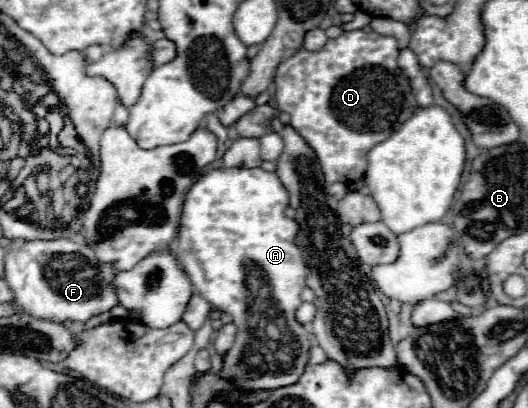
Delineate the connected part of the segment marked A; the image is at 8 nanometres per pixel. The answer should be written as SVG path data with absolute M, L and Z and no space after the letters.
M262 168L210 170L194 182L184 200L178 234L178 260L196 292L234 318L234 326L238 328L236 342L230 352L226 352L224 368L218 374L230 378L240 390L274 390L294 384L308 362L308 348L312 342L306 328L294 318L296 308L302 304L300 292L306 286L306 260L302 260L302 250L294 244L298 224L284 216L286 206L286 188L282 188L274 172Z

